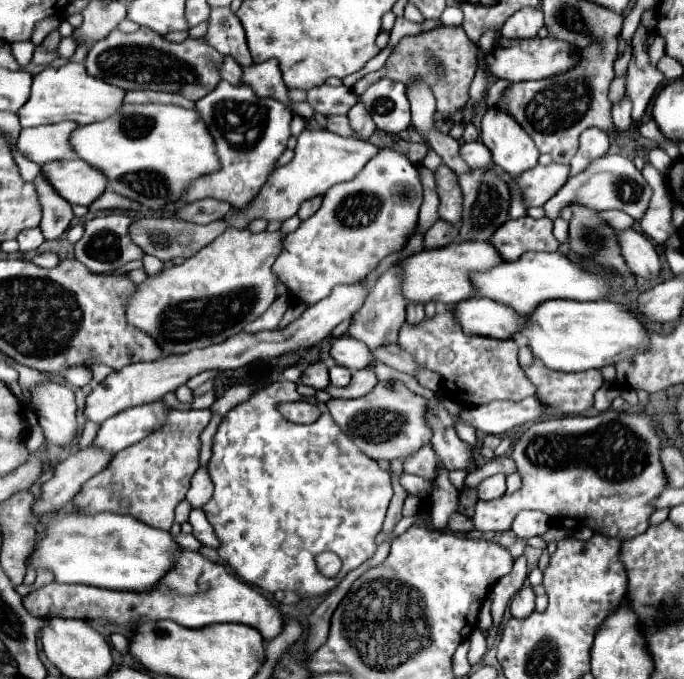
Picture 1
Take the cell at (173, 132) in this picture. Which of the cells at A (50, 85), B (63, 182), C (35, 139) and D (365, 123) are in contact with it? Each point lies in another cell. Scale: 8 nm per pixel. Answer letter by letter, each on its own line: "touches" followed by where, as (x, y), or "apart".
A: touches (102, 119)
B: touches (96, 169)
C: touches (69, 143)
D: apart

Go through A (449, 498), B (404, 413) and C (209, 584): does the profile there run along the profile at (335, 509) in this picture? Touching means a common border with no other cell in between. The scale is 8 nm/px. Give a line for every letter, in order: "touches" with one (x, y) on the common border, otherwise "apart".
A: apart
B: touches (348, 436)
C: touches (238, 576)

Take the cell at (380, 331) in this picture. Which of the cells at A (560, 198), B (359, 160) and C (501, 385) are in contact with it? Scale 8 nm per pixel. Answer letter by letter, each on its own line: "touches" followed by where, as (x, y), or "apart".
A: apart
B: apart
C: touches (399, 331)

